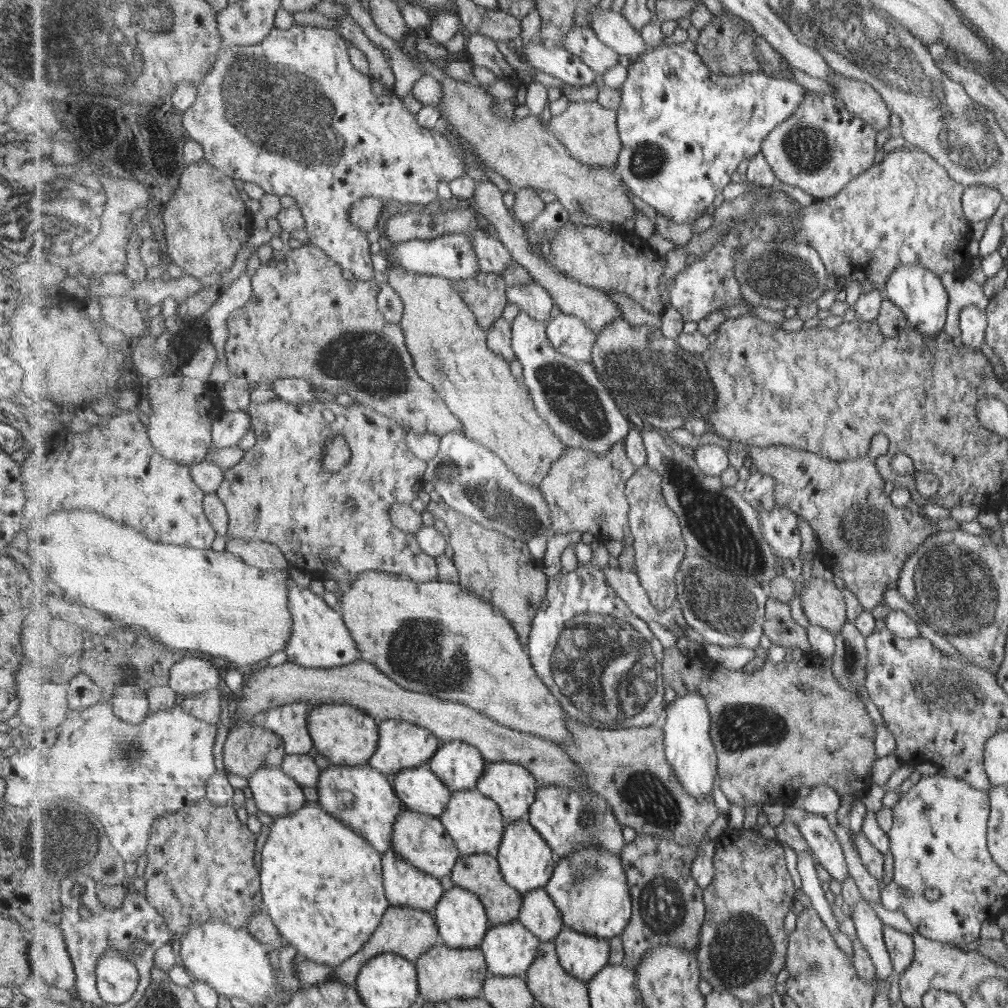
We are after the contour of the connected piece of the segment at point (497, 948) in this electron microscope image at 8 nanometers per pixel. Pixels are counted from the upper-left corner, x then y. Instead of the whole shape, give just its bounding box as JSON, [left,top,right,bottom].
[480,920,540,980]

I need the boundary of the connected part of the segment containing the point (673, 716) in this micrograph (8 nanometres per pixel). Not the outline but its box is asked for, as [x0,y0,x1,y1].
[664,691,719,798]

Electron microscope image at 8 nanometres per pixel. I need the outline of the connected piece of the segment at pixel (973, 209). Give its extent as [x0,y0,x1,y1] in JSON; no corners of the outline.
[961,185,1003,222]

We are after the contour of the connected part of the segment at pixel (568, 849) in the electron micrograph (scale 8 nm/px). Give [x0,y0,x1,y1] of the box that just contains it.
[528,786,626,857]

